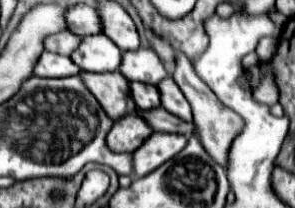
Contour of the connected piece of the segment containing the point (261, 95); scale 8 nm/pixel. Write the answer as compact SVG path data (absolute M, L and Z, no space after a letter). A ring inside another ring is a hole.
M267 75L265 77L265 81L253 91L255 93L255 99L259 101L259 103L263 103L263 105L275 105L277 103L277 99L279 99L279 95L277 95L277 87L275 85L271 85L271 77Z

